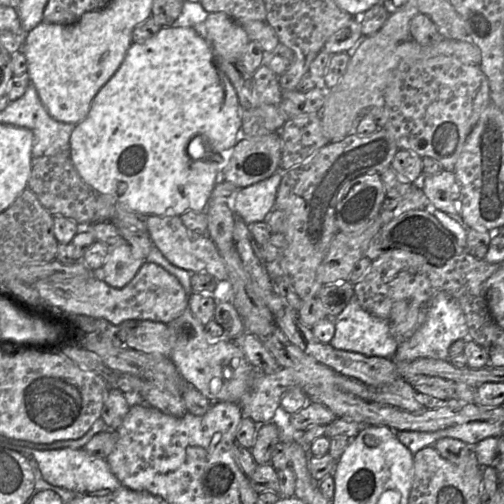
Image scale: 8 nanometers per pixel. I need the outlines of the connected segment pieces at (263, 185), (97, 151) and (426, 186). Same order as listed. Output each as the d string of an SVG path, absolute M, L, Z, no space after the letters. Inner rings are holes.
M278 170L263 181L238 189L230 195L227 206L237 218L242 219L246 224L266 223L266 217L275 207L282 176L283 171Z
M162 27L159 32L151 39L144 43L132 43L129 47L125 58L112 76L112 78L100 89L90 107L87 117L79 124L77 124L70 137L70 159L81 179L93 190L102 194L109 194L116 198L116 200L123 206L130 210L144 214L157 216L180 216L187 211L205 212L211 193L216 185L216 176L218 173L218 163L212 156L220 155L221 151L233 148L236 144L237 133L242 134L241 131L242 118L241 110L237 94L232 86L230 80L223 72L220 59L214 53L210 43L204 39L192 27ZM194 139L204 140L206 146L198 144L191 145L191 158L188 155L188 146ZM209 150L211 156L206 156L203 159L194 158L195 155L205 153Z
M443 170L433 175L423 175L419 185L430 201L430 206L441 210L465 225L460 216L460 187L453 171Z

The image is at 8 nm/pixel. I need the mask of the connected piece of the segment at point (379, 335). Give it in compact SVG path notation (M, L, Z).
M354 295L344 310L334 318L335 333L329 343L338 350L355 352L367 357L393 358L399 346L392 334L388 320L381 319L366 311Z

